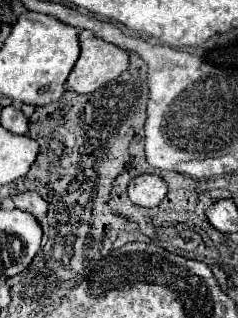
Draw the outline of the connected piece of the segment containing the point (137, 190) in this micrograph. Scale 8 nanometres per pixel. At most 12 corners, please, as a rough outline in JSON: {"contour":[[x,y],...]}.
{"contour":[[160,175],[130,181],[128,197],[140,207],[156,207],[168,193]]}

